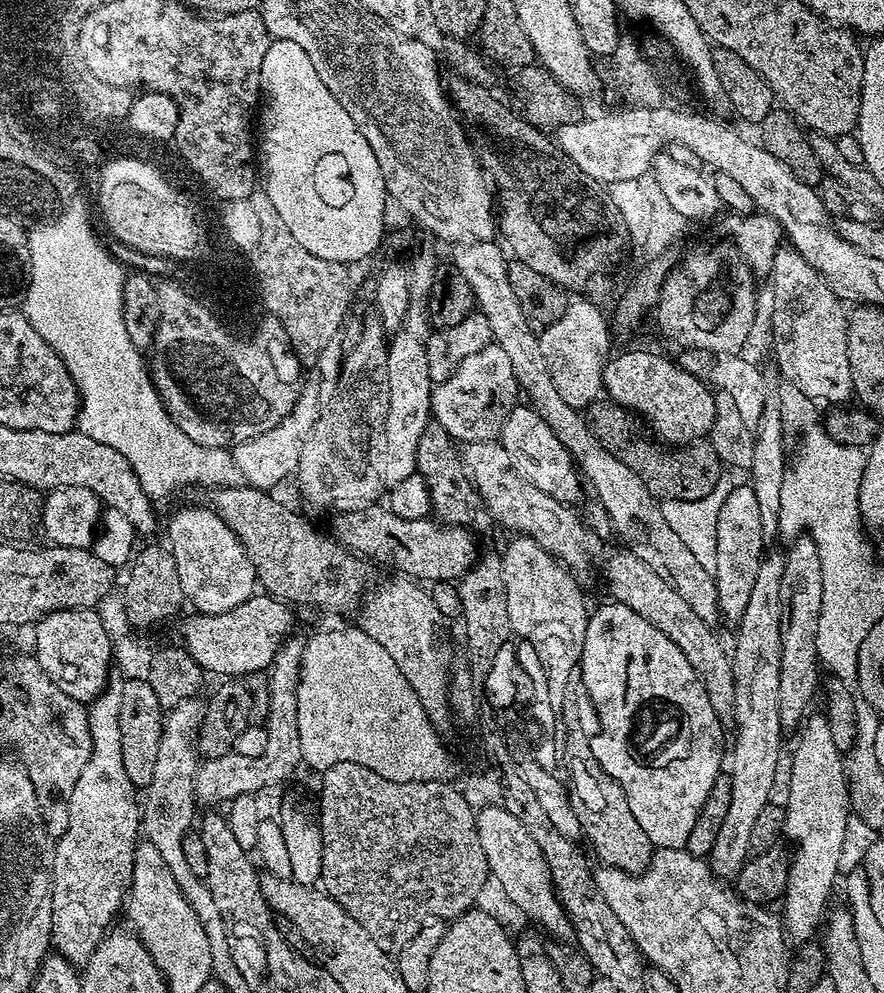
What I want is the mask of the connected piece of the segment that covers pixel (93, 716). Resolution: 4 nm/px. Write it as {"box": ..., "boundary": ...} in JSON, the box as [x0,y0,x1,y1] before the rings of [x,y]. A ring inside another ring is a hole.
{"box":[52,690,138,966],"boundary":[[[105,690],[91,701],[88,725],[92,749],[74,790],[70,790],[68,825],[52,849],[52,943],[55,951],[73,966],[83,966],[100,944],[108,923],[126,904],[126,893],[132,882],[132,859],[138,847],[138,800],[132,797],[134,785],[128,780],[122,762],[120,741],[120,692]]]}

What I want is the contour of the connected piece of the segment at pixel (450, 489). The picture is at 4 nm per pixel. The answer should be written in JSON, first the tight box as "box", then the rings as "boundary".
{"box":[416,427,493,533],"boundary":[[[429,427],[418,442],[416,469],[430,490],[433,513],[438,520],[445,524],[461,525],[477,533],[493,527],[492,516],[472,484],[455,441],[440,427]]]}

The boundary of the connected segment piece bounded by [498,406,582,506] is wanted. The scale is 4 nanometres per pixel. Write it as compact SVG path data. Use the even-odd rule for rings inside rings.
M517 406L510 410L506 422L499 434L500 445L510 454L510 462L518 466L522 478L534 482L542 494L550 494L559 504L575 505L580 496L582 476L574 463L574 457L568 449L558 442L554 430L542 422L542 418L530 406Z

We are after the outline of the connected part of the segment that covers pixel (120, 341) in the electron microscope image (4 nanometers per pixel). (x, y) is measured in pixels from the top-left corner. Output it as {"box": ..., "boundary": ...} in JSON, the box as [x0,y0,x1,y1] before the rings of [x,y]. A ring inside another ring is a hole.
{"box":[22,202,241,498],"boundary":[[[73,202],[51,222],[37,224],[40,225],[28,232],[30,275],[27,277],[26,291],[22,297],[22,311],[27,316],[30,326],[34,326],[34,330],[38,330],[38,334],[43,340],[62,358],[70,378],[76,384],[76,391],[80,394],[79,431],[86,433],[90,438],[94,438],[94,442],[102,442],[106,446],[118,450],[118,454],[122,454],[122,458],[126,458],[130,462],[134,474],[140,480],[140,485],[144,487],[144,493],[150,498],[164,496],[171,488],[176,488],[179,484],[209,484],[209,489],[212,490],[239,485],[241,483],[240,472],[236,469],[235,462],[232,461],[232,454],[229,449],[207,448],[190,442],[190,438],[186,438],[186,434],[182,434],[182,430],[178,430],[176,423],[168,416],[168,411],[165,410],[164,404],[160,400],[160,395],[156,393],[156,386],[152,382],[149,365],[146,363],[145,357],[144,360],[140,357],[143,356],[141,349],[132,345],[130,334],[126,334],[126,322],[124,321],[124,281],[126,272],[120,269],[119,262],[96,241],[96,236],[92,233],[91,226],[88,225],[87,210],[80,205],[80,202]]]}

